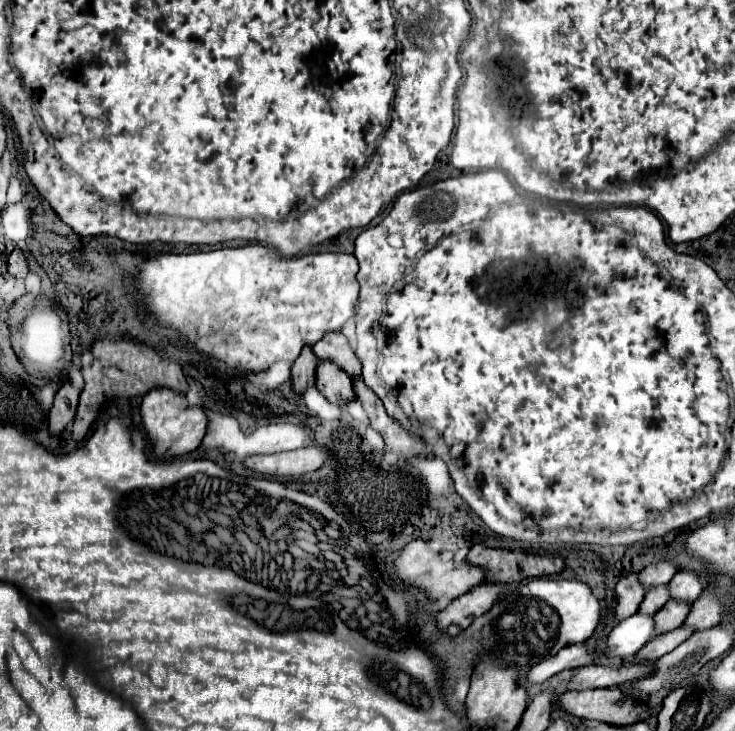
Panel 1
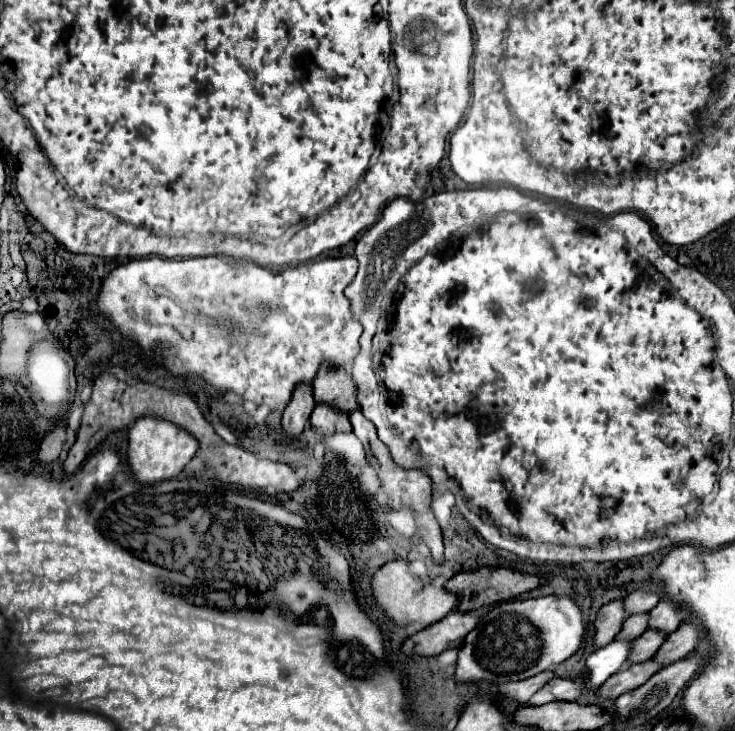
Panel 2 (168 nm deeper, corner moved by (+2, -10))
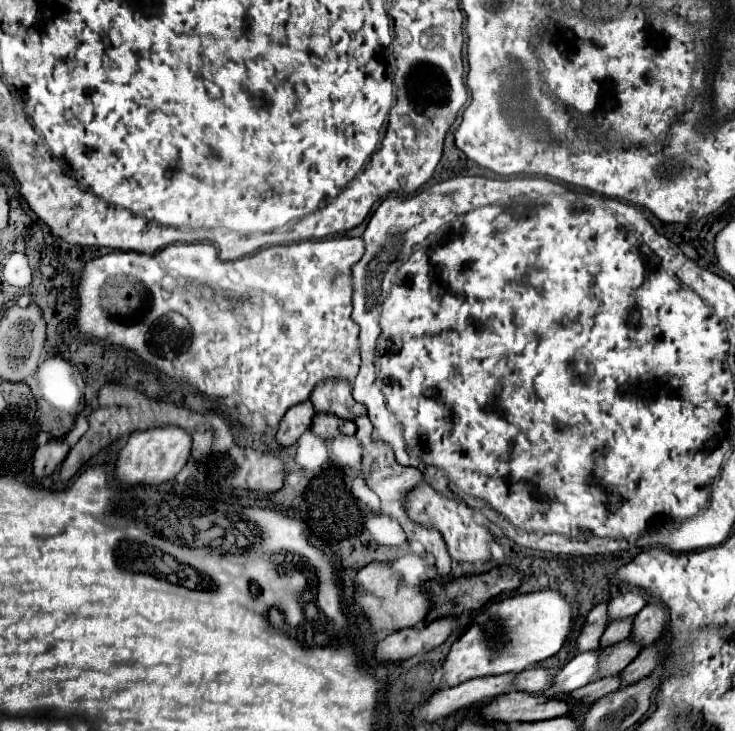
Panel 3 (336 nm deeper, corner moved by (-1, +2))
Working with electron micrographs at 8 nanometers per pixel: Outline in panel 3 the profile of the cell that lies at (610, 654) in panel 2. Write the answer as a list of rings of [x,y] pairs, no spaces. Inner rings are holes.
[[[600,650],[594,652],[582,652],[576,654],[554,678],[552,678],[552,692],[556,696],[566,696],[576,688],[586,686],[596,678],[598,670],[598,654]]]

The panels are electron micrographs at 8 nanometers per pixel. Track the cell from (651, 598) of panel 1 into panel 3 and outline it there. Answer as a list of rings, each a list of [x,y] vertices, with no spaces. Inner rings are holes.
[[[632,618],[610,622],[600,638],[600,648],[606,648],[606,646],[612,646],[612,644],[626,640],[630,636],[630,630],[632,630]]]

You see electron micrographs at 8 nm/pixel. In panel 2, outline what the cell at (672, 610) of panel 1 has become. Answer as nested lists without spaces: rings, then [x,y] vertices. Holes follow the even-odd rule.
[[[647,630],[645,634],[641,634],[639,638],[633,640],[633,650],[629,654],[629,664],[635,662],[645,662],[649,658],[653,658],[657,654],[657,650],[661,648],[661,644],[665,642],[667,634],[659,632],[659,630]]]

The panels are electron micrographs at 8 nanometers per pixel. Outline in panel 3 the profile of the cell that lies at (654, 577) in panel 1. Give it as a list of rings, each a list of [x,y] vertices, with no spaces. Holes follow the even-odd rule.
[[[626,592],[608,602],[608,618],[622,620],[624,616],[636,616],[646,606],[646,596],[642,592]]]

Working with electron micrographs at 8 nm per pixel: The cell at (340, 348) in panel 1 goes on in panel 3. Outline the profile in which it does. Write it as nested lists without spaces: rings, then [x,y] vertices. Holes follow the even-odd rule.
[[[328,380],[316,386],[310,402],[316,412],[334,414],[342,420],[356,420],[366,414],[366,408],[352,398],[352,386],[346,380]]]

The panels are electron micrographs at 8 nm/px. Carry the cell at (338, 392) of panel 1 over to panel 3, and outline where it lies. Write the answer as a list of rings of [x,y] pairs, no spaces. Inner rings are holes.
[[[316,414],[314,422],[312,422],[312,432],[322,440],[332,440],[340,434],[354,434],[356,424],[348,422],[348,420],[340,420],[330,414]]]

